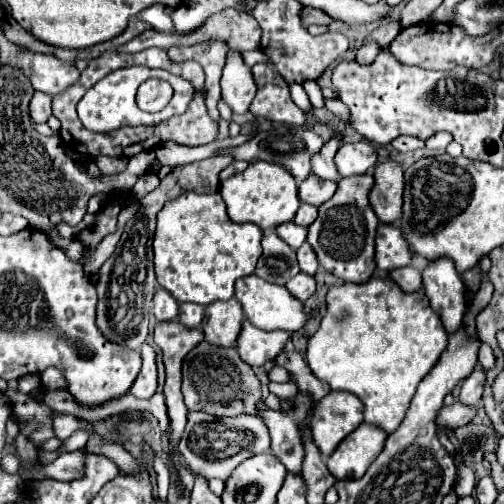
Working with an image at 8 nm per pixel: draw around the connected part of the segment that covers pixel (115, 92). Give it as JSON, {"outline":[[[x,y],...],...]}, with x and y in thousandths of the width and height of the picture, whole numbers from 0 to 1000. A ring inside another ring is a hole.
{"outline":[[[242,133],[234,141],[226,141],[222,149],[210,149],[206,157],[198,157],[155,204],[155,232],[163,240],[163,248],[179,260],[194,260],[194,264],[210,264],[210,260],[222,260],[222,256],[238,256],[246,248],[306,248],[306,244],[317,244],[317,240],[329,240],[345,228],[357,228],[373,216],[373,204],[381,196],[381,169],[373,169],[369,157],[361,153],[349,153],[333,141],[321,141],[321,137],[294,137],[294,133]],[[290,157],[325,157],[325,161],[337,161],[337,169],[345,173],[345,192],[341,200],[333,204],[333,212],[325,220],[313,220],[313,224],[290,224],[280,220],[270,206],[270,183],[274,181],[274,169],[282,169],[282,161]]]}

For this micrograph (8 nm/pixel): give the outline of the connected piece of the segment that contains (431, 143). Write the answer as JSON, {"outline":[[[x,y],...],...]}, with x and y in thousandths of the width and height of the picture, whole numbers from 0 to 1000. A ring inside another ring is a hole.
{"outline":[[[865,264],[857,276],[845,276],[845,292],[849,296],[885,296],[885,288],[893,284],[897,276],[889,272],[889,264]]]}

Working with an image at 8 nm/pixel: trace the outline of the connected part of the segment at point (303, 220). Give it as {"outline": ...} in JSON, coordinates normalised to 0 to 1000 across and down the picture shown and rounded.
{"outline":[[[599,403],[595,415],[591,415],[591,423],[587,423],[587,431],[583,431],[583,438],[591,446],[599,446],[599,450],[615,450],[627,438],[627,431],[631,431],[631,415],[623,407]]]}

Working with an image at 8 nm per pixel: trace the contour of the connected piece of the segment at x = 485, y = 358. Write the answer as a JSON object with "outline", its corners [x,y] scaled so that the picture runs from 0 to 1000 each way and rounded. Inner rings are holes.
{"outline":[[[956,681],[956,688],[952,688],[948,716],[952,716],[952,724],[964,724],[964,732],[976,732],[980,720],[984,720],[984,712],[980,712],[980,704],[976,704],[976,692],[972,692],[964,681]]]}

